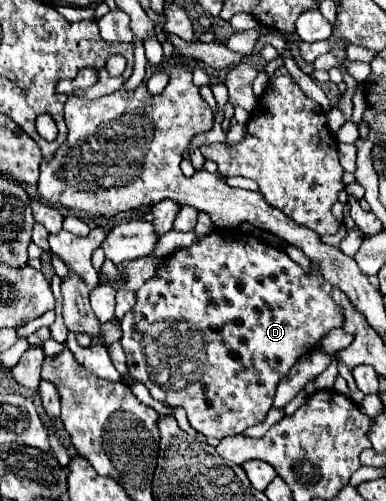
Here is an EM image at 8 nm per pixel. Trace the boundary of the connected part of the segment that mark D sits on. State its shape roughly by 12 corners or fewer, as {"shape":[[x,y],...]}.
{"shape":[[217,230],[121,320],[131,378],[213,438],[341,326],[315,266]]}

